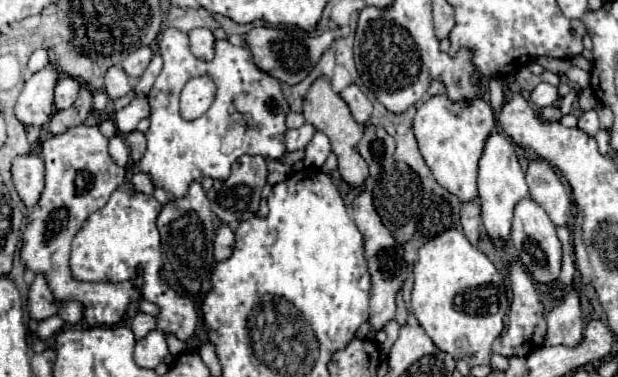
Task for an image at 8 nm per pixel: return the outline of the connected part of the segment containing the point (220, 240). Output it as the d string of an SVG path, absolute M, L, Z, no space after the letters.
M222 225L216 233L216 239L214 239L214 257L216 257L216 261L228 259L232 255L232 249L234 249L234 231L228 225Z

